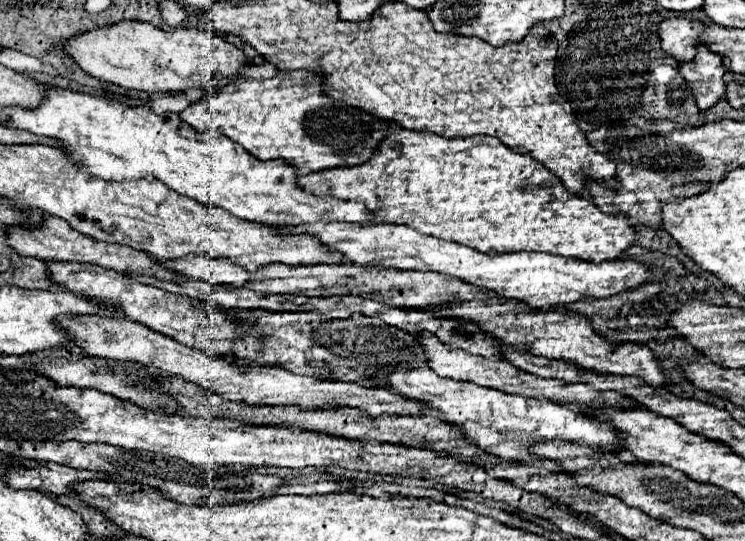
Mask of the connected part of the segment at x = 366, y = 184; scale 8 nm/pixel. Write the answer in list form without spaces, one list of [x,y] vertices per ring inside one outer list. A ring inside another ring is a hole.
[[[393,130],[379,150],[359,166],[337,166],[335,170],[309,172],[301,176],[299,186],[317,196],[335,196],[339,200],[363,202],[379,222],[403,224],[413,230],[451,240],[483,254],[505,254],[505,252],[547,252],[585,262],[617,260],[627,246],[637,238],[635,230],[627,224],[623,214],[603,214],[595,204],[581,196],[571,196],[559,178],[545,170],[543,164],[515,154],[493,136],[471,136],[447,140],[431,132]]]

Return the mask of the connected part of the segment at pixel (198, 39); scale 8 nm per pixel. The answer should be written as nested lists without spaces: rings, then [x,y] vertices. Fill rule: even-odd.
[[[123,20],[111,26],[99,26],[95,30],[87,30],[83,34],[77,34],[73,40],[67,40],[63,46],[65,46],[63,52],[69,58],[73,58],[83,72],[95,76],[97,80],[143,92],[185,92],[189,88],[207,91],[211,87],[225,86],[227,82],[235,80],[239,76],[239,70],[251,62],[243,50],[225,42],[225,38],[221,38],[215,32],[205,32],[199,28],[161,30],[149,22],[137,22],[137,20]]]

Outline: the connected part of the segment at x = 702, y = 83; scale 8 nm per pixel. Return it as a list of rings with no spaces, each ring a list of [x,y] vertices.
[[[699,46],[695,60],[683,62],[679,70],[693,90],[693,96],[701,110],[709,110],[713,104],[725,98],[727,84],[723,76],[727,74],[727,68],[723,66],[721,56],[711,54],[707,46]]]

